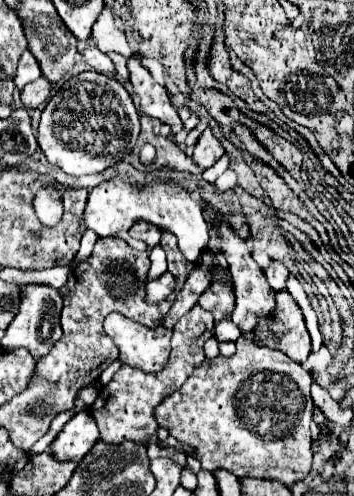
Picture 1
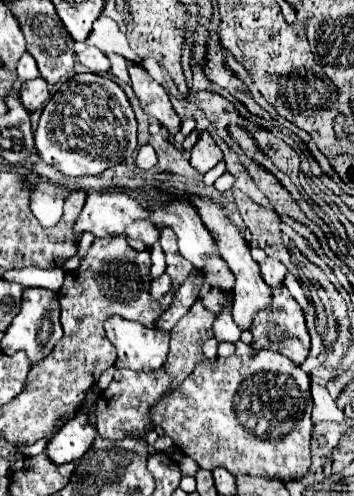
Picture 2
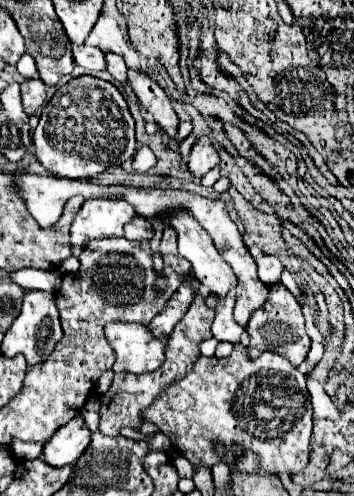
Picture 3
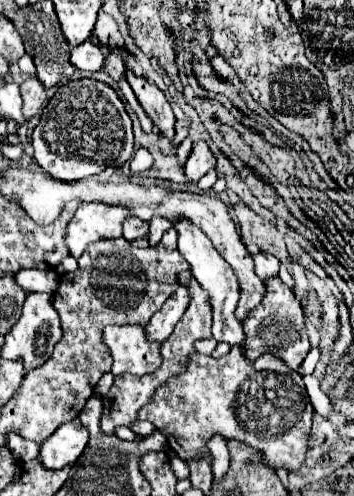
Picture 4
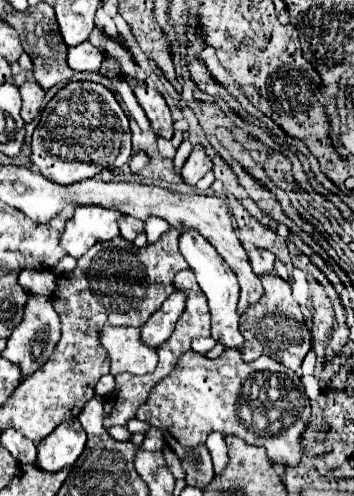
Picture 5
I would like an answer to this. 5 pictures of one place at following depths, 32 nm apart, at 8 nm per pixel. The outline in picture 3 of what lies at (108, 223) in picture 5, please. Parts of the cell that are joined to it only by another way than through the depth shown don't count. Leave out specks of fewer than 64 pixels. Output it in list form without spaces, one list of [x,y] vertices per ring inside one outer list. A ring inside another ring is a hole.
[[[86,200],[76,212],[70,226],[72,254],[80,256],[84,246],[96,238],[118,238],[136,210],[124,200]]]

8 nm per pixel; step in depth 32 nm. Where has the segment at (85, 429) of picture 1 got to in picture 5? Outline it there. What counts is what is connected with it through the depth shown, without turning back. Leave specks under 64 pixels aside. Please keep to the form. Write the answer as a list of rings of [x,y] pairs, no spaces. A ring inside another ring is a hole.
[[[64,422],[46,436],[38,444],[36,466],[44,472],[60,472],[62,468],[70,468],[86,444],[86,432],[78,426],[78,422]]]

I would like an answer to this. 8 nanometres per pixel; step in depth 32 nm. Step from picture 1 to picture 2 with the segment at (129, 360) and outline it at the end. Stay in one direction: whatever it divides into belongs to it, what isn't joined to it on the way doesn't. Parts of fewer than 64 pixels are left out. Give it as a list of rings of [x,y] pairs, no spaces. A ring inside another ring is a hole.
[[[118,316],[110,318],[104,324],[104,330],[106,330],[108,340],[114,344],[116,352],[118,352],[118,358],[114,364],[118,370],[132,368],[134,372],[154,372],[164,366],[164,356],[168,356],[168,340],[170,340],[168,332],[156,332],[152,328],[138,324],[138,322],[128,322]]]

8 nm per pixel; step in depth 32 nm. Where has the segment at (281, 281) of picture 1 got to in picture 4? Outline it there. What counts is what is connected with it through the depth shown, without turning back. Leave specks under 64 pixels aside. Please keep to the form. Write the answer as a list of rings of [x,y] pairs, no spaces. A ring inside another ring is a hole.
[[[258,252],[258,254],[252,254],[252,260],[254,260],[254,272],[266,280],[268,276],[278,276],[278,258],[272,256],[270,252]]]

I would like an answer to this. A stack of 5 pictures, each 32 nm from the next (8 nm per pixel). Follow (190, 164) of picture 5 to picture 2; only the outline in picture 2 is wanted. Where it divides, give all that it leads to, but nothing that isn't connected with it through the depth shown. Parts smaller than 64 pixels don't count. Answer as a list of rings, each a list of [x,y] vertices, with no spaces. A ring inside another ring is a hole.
[[[202,132],[198,142],[194,144],[192,148],[192,154],[190,154],[190,164],[192,168],[198,172],[198,174],[204,174],[208,172],[210,168],[214,168],[218,162],[222,160],[222,152],[220,148],[216,146],[216,142],[212,140],[212,136],[208,132]]]

